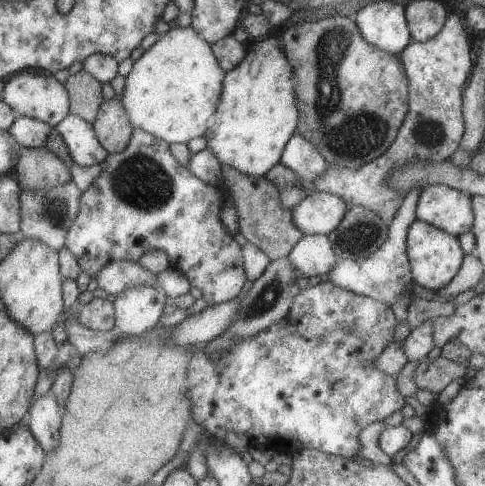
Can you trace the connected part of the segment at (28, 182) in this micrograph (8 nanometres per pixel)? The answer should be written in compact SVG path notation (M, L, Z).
M20 147L18 149L18 164L15 166L13 175L22 189L54 188L66 184L72 180L71 169L69 169L51 150L46 147L31 149Z

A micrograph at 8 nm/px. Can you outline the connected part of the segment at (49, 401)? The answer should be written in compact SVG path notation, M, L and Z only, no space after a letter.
M50 393L31 403L29 408L29 429L35 441L40 444L45 454L52 453L58 448L60 438L60 422L62 422L62 409L58 401Z

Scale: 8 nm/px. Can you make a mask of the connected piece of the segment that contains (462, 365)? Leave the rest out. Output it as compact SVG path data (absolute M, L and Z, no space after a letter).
M442 356L435 359L424 357L415 370L415 381L418 389L440 394L452 380L466 378L468 361L454 362Z

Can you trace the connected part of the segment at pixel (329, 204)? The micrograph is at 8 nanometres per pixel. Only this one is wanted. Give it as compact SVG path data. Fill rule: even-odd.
M316 191L308 194L295 207L291 217L296 228L306 235L327 235L340 224L347 204L339 196Z

